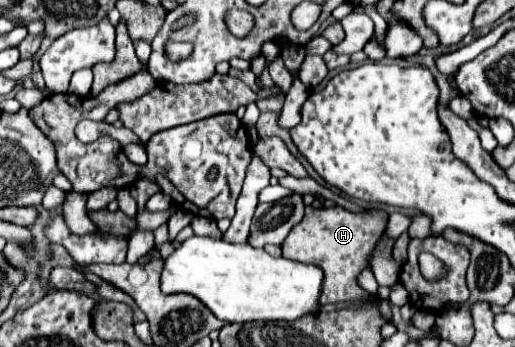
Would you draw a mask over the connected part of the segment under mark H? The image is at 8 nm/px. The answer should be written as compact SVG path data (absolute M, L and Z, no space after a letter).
M340 205L328 209L306 207L304 219L284 239L282 255L286 259L314 263L322 267L324 271L322 297L320 297L322 305L342 303L342 301L362 301L372 295L358 285L358 275L366 269L366 259L370 259L370 251L374 249L374 243L378 243L386 225L388 225L388 213L382 209L352 213Z

